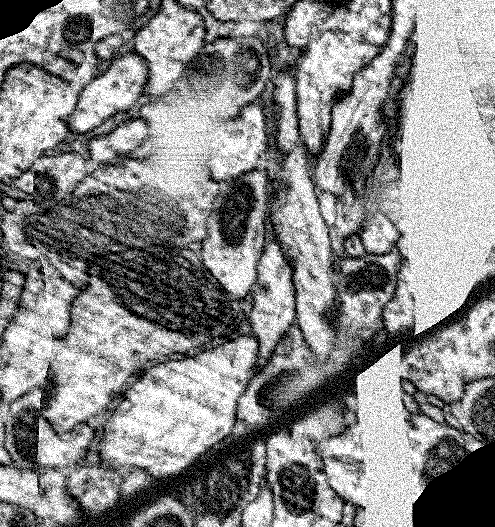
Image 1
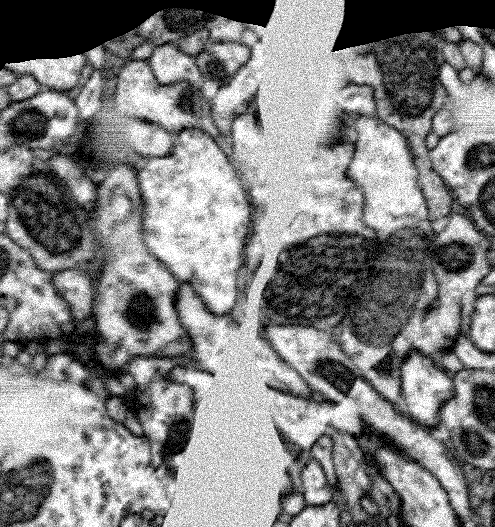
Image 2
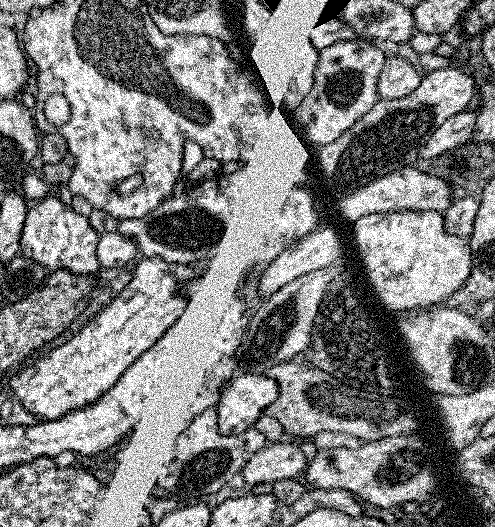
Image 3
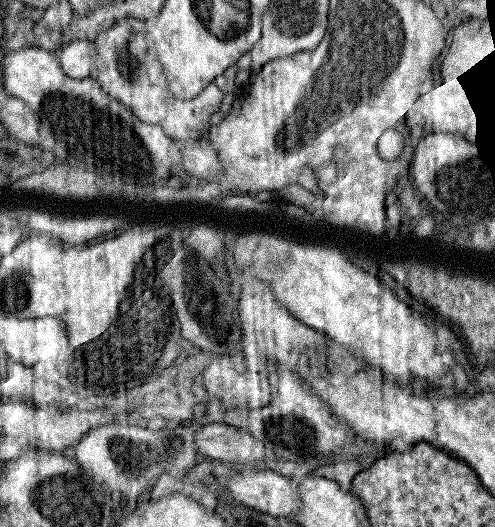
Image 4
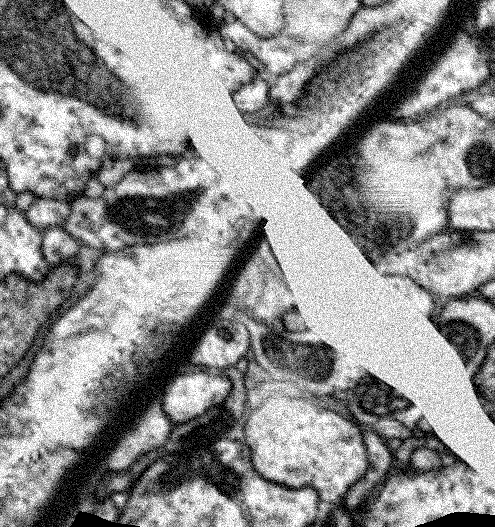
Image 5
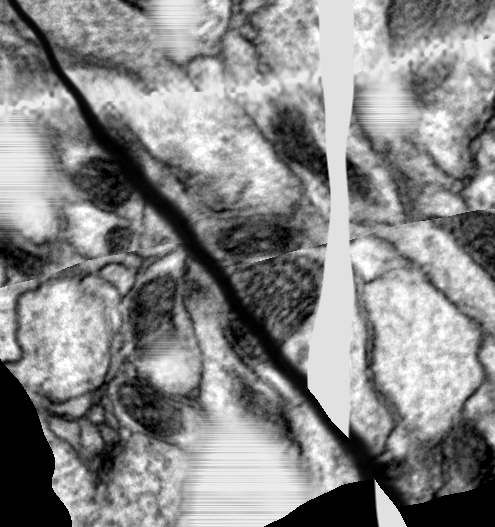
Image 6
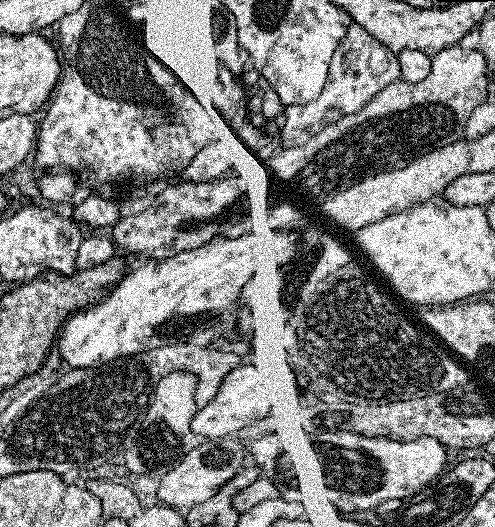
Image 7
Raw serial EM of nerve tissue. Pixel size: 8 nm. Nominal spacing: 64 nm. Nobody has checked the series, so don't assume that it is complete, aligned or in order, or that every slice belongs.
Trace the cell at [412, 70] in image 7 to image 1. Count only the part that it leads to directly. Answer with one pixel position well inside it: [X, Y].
[256, 518]

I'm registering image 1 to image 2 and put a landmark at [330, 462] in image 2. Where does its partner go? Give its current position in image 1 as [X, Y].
[353, 228]

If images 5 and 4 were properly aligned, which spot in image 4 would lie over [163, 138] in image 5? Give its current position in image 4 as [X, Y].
[260, 173]

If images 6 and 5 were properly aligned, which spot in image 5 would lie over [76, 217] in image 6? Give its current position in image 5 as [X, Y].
[199, 361]

